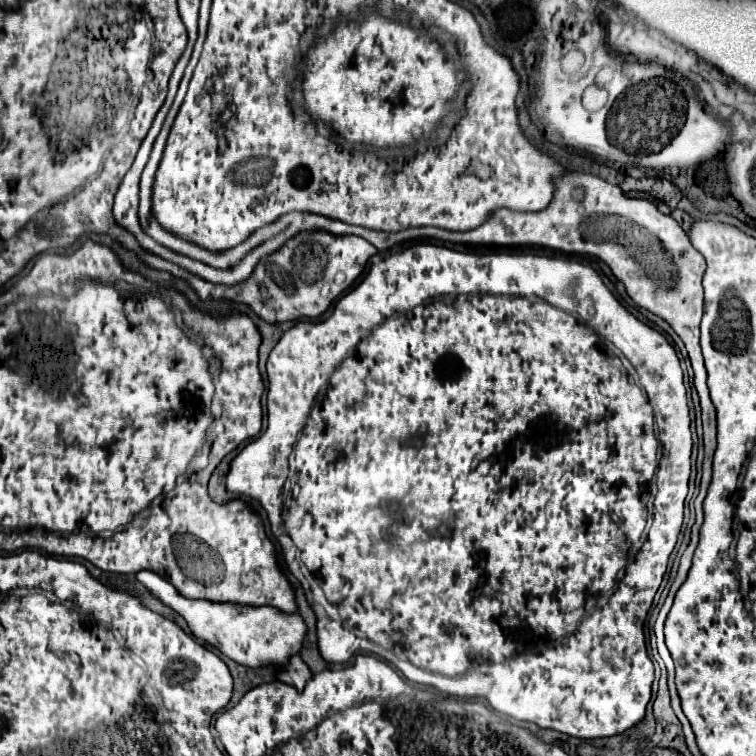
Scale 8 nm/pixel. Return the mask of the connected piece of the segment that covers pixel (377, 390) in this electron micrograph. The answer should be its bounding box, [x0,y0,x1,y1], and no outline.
[226,244,692,738]

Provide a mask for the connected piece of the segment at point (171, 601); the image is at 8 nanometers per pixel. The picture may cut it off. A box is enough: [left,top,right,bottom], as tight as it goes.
[136,570,306,668]

